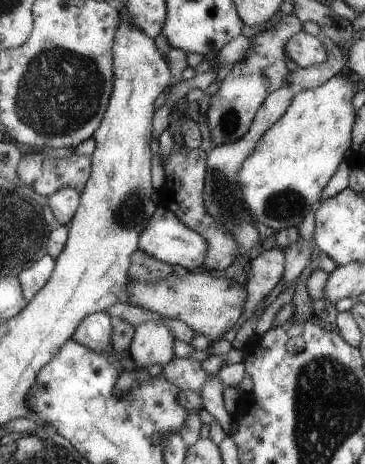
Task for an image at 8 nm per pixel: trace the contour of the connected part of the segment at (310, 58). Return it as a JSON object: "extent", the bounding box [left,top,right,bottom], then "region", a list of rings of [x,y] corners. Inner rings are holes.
{"extent":[283,29,327,68],"region":[[[302,29],[284,43],[283,50],[284,55],[295,62],[298,68],[319,65],[327,57],[321,38],[312,36]]]}

